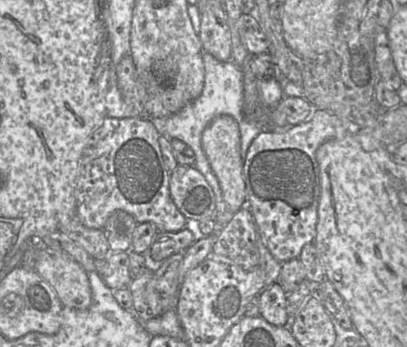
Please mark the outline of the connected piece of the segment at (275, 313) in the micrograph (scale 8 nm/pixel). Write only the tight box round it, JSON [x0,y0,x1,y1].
[257,282,289,326]

